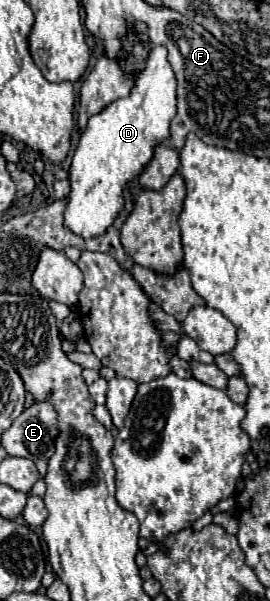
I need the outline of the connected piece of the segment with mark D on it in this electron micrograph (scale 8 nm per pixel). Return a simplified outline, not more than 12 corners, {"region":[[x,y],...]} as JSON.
{"region":[[154,46],[126,98],[90,116],[64,226],[106,234],[170,138],[176,76]]}

